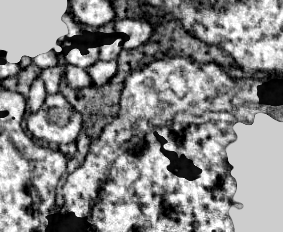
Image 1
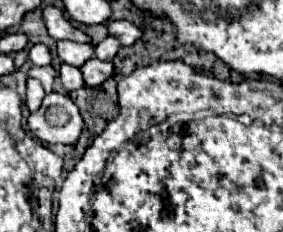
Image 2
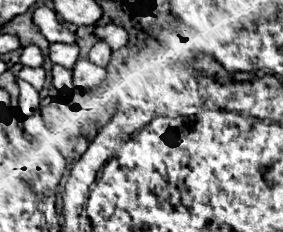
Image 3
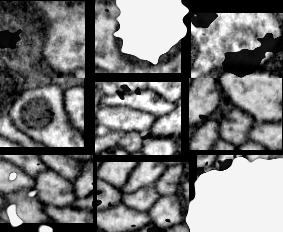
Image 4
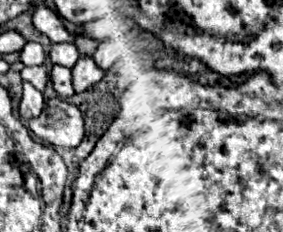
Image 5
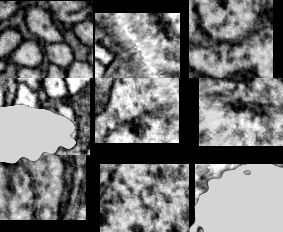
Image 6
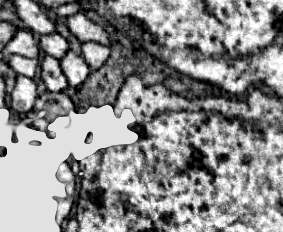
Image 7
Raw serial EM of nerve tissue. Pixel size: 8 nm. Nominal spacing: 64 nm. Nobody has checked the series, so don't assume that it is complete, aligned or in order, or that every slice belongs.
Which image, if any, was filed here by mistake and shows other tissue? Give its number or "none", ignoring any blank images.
4

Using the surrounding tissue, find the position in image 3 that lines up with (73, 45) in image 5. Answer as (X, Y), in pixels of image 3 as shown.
(67, 43)

